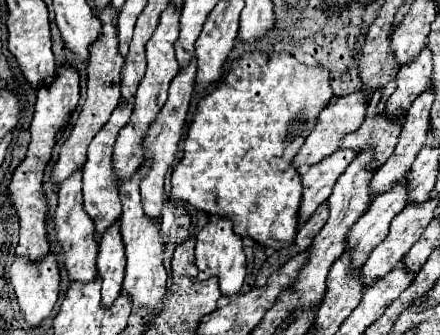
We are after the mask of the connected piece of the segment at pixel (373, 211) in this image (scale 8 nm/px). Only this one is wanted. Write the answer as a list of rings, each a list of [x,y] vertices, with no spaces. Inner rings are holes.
[[[400,179],[392,185],[392,189],[376,195],[374,205],[366,211],[366,217],[350,229],[350,245],[354,249],[354,265],[364,265],[370,251],[386,237],[390,229],[390,221],[398,215],[408,203],[408,179]]]

